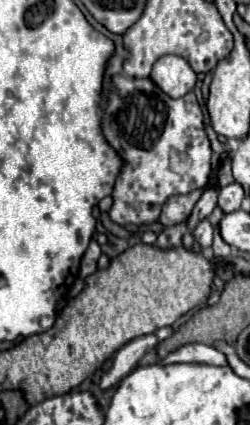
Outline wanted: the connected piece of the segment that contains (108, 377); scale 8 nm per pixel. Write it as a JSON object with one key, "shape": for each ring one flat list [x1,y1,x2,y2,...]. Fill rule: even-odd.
{"shape":[[146,334,146,336,140,336,140,338,134,338,130,340,124,348,120,348,114,356,114,366,110,372,106,372,102,376,102,382,100,382,100,388,110,388,110,386,116,386,136,364,138,360,154,350,154,346,158,344,158,338,156,334]]}

